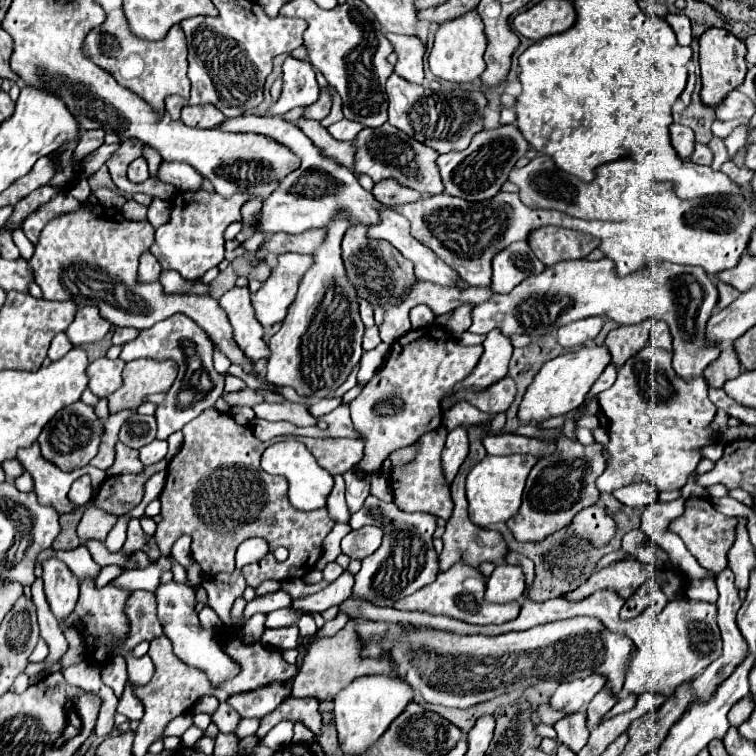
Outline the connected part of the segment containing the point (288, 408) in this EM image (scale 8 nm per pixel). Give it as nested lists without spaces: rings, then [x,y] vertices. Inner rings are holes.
[[[264,403],[253,406],[255,416],[269,421],[289,421],[293,425],[305,427],[305,425],[315,426],[316,419],[307,413],[307,407],[303,403]]]

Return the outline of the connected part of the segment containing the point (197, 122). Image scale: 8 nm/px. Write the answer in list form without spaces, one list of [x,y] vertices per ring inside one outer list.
[[[187,105],[181,109],[181,121],[185,121],[185,125],[189,127],[215,127],[226,120],[219,109],[215,109],[215,105]]]

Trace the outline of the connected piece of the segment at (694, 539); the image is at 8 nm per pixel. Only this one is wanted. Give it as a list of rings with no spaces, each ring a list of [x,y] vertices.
[[[691,497],[685,501],[685,513],[669,525],[669,530],[685,541],[687,549],[695,555],[695,559],[709,571],[723,571],[727,567],[727,551],[735,541],[735,517],[725,517],[719,513],[709,499]]]

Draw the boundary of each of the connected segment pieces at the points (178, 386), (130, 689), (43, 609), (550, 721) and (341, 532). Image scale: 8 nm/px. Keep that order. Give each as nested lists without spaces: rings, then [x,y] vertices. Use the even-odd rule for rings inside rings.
[[[177,313],[165,321],[155,323],[151,329],[141,329],[133,341],[123,345],[119,355],[123,361],[133,359],[173,359],[179,365],[179,375],[167,391],[167,399],[157,405],[157,437],[167,439],[171,433],[179,431],[185,423],[195,419],[201,411],[215,405],[215,401],[223,395],[223,377],[213,369],[213,341],[209,339],[195,321],[187,315]]]
[[[127,683],[123,695],[119,697],[119,705],[117,705],[117,711],[123,713],[131,721],[141,719],[141,701],[139,701],[139,697],[135,697],[135,687],[137,685]]]
[[[36,578],[35,583],[31,585],[31,593],[33,593],[33,603],[37,605],[37,615],[39,615],[39,627],[41,627],[41,637],[47,641],[49,645],[49,655],[45,661],[40,663],[29,663],[24,673],[31,676],[38,675],[46,667],[51,667],[55,663],[59,663],[59,659],[65,655],[65,651],[69,649],[69,643],[59,627],[59,621],[53,617],[47,601],[45,601],[45,593],[43,593],[43,579]]]
[[[539,705],[539,707],[537,707],[537,715],[539,715],[539,719],[541,719],[543,723],[547,723],[547,725],[555,725],[555,721],[559,721],[561,717],[565,717],[561,711],[551,709],[549,705]]]
[[[336,523],[332,531],[323,541],[323,553],[316,563],[315,568],[322,571],[325,566],[341,554],[341,539],[351,531],[349,524]]]

